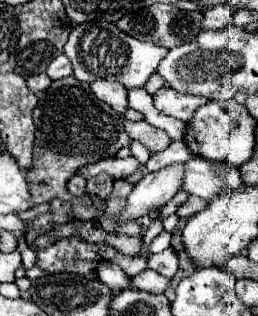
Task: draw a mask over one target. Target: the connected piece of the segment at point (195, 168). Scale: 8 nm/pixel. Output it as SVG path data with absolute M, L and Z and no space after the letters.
M194 157L192 161L188 161L186 163L186 175L184 175L184 187L182 189L188 191L190 195L198 195L198 197L202 197L206 201L212 201L222 191L236 191L242 185L242 181L238 177L238 169L232 167L230 163L224 163L226 165L226 173L224 173L224 177L218 177L218 173L216 173L218 165L220 165L220 161L206 161L202 157Z

